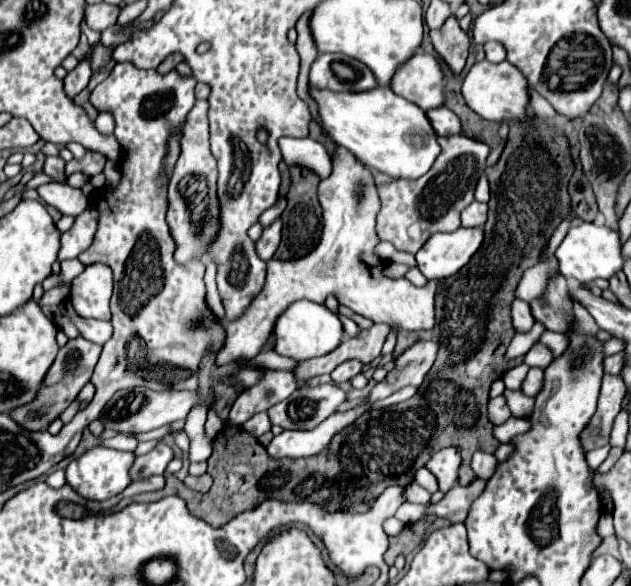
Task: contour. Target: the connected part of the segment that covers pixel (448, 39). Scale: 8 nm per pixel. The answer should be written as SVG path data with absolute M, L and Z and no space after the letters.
M449 16L443 28L429 32L435 52L447 62L453 74L461 74L469 52L469 36L459 28L455 16Z

